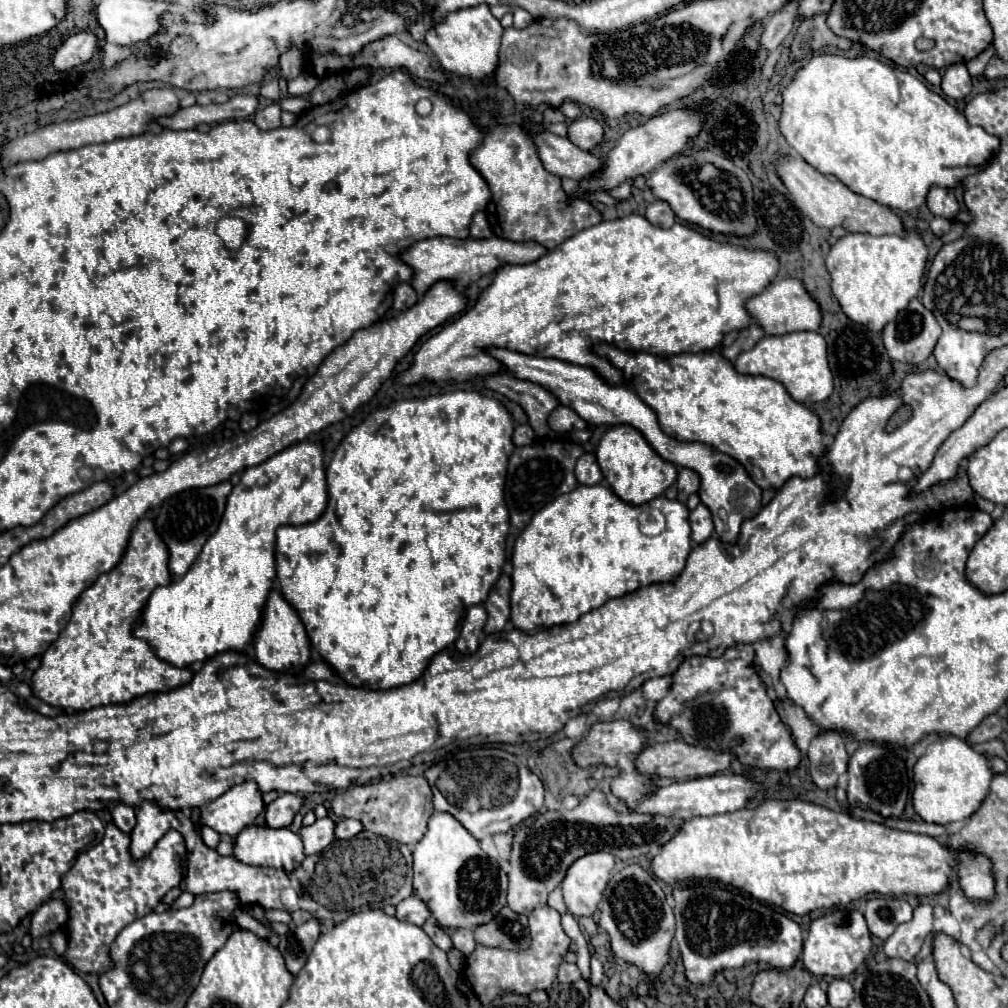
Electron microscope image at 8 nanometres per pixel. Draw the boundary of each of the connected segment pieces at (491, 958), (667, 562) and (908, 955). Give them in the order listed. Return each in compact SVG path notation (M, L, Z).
M549 906L535 908L529 914L531 946L527 950L501 950L477 944L475 950L465 958L463 976L469 980L475 996L481 1004L489 1004L503 992L531 994L535 990L551 990L557 980L557 968L569 950L571 938L561 928L561 916Z
M577 486L573 492L555 498L551 504L541 508L527 528L521 532L513 546L513 590L511 590L511 622L523 632L537 632L551 624L567 624L577 620L583 612L599 608L615 596L635 592L635 588L673 580L683 568L691 552L691 526L689 508L679 500L659 496L651 500L651 506L661 510L667 520L667 528L659 536L645 536L639 530L637 516L639 506L623 502L609 486Z
M919 904L913 910L913 920L899 924L899 928L885 940L885 954L889 958L903 958L913 962L927 934L933 932L933 908Z

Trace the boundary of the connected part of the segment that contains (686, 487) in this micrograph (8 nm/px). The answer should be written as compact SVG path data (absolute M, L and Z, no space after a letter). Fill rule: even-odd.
M681 468L679 478L677 478L677 490L679 490L677 498L687 502L687 498L699 490L699 484L701 484L701 480L699 480L699 474L695 470Z

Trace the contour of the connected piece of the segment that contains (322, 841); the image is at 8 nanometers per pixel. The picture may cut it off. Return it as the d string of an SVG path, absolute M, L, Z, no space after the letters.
M325 816L313 826L301 828L301 840L305 844L305 854L319 854L335 840L335 820Z

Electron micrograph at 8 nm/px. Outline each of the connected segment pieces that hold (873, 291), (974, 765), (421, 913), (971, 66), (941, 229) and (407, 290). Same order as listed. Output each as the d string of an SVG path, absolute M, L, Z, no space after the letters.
M907 230L907 236L849 232L831 246L825 264L831 274L833 294L843 312L853 322L881 332L883 326L895 320L895 316L907 308L909 300L919 294L927 264L927 246L917 230Z
M945 736L939 742L933 742L917 760L913 774L913 808L925 822L935 824L967 820L973 812L979 810L993 780L989 758L981 752L975 752L965 740L957 736Z
M409 896L407 900L403 900L401 904L397 904L397 914L399 920L407 920L411 924L423 926L427 922L427 918L431 916L431 910L427 908L427 904L417 898L417 896Z
M991 44L987 50L983 50L977 58L973 58L973 60L969 60L969 62L965 64L967 70L969 70L969 74L973 74L973 76L983 74L983 70L985 70L987 62L991 60L991 56L995 56L995 48L993 48L993 44Z
M937 216L931 220L931 230L935 236L943 236L945 232L949 232L949 228L951 228L951 220L947 220L947 218Z
M407 282L399 284L399 286L393 290L393 308L395 308L395 310L407 310L407 308L411 308L411 304L415 304L417 300L419 300L419 298L417 298L415 290L413 290Z

